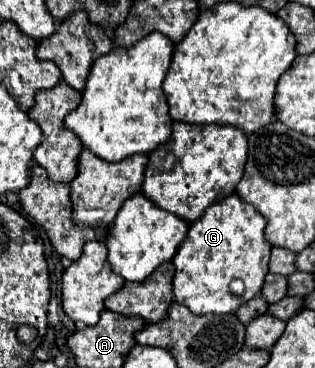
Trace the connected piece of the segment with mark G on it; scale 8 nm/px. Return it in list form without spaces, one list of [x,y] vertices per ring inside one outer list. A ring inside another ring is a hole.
[[[229,195],[227,199],[211,205],[189,227],[191,231],[187,231],[187,239],[181,243],[173,259],[173,293],[177,303],[183,303],[195,315],[225,315],[235,313],[239,305],[259,295],[263,279],[267,275],[267,261],[271,249],[263,235],[263,215],[259,215],[251,205],[243,203],[243,199],[239,199],[237,195]],[[235,277],[245,283],[245,291],[241,297],[229,291],[229,281]]]

